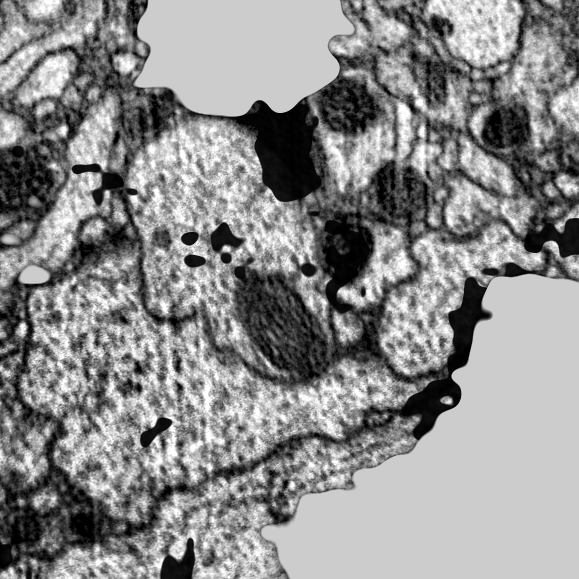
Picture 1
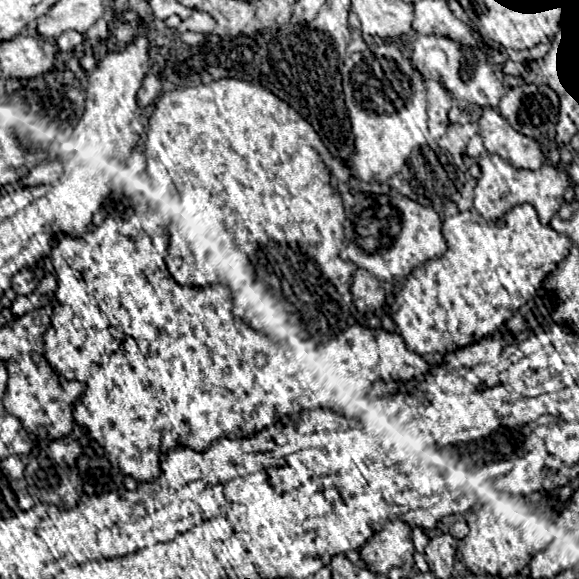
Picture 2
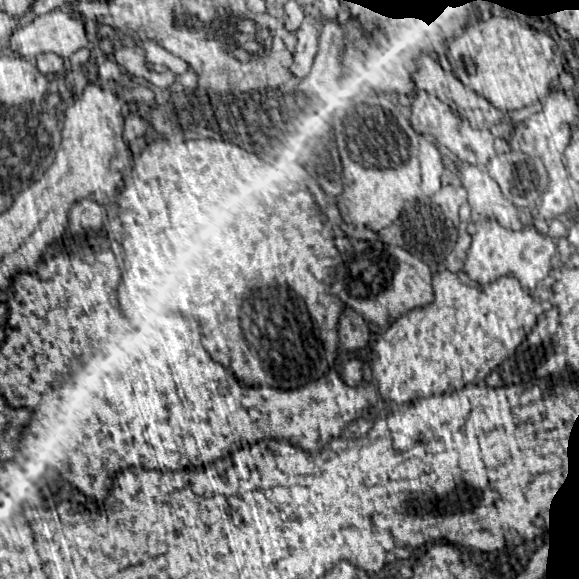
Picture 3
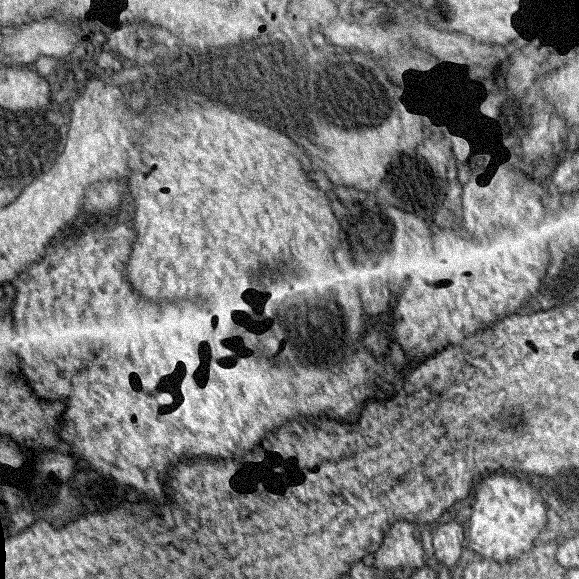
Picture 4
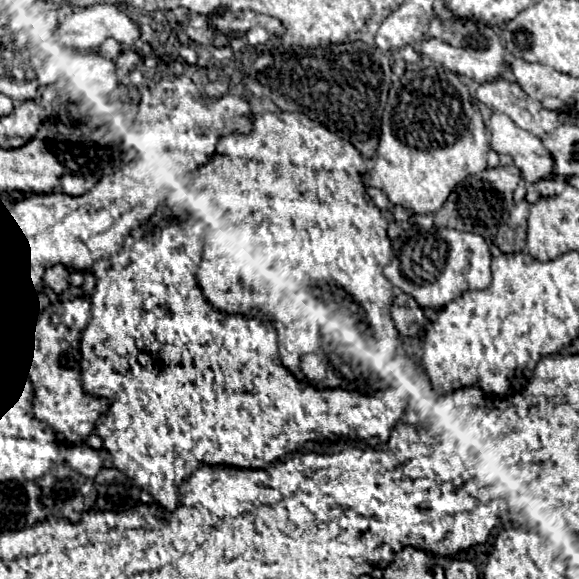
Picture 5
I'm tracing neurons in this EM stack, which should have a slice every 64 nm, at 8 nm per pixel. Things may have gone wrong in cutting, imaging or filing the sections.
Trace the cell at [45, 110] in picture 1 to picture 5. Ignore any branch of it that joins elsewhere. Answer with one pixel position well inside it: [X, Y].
[112, 49]

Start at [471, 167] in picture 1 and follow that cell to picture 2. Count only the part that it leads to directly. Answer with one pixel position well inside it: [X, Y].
[520, 151]

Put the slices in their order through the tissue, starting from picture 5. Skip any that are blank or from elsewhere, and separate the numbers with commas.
5, 4, 3, 2, 1

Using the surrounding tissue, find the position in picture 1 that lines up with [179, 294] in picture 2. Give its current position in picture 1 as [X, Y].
[159, 330]

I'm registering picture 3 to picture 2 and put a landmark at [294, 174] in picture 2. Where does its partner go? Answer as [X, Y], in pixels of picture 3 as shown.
[289, 215]

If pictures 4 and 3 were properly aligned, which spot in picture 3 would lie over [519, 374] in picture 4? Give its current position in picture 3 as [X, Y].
[475, 452]

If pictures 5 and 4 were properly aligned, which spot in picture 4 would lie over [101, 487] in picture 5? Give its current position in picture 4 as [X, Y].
[79, 492]

